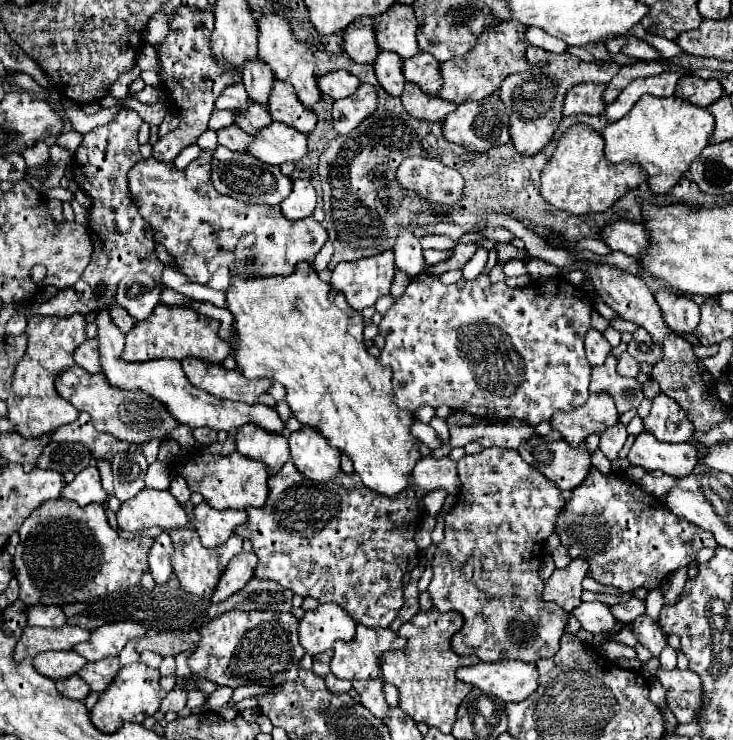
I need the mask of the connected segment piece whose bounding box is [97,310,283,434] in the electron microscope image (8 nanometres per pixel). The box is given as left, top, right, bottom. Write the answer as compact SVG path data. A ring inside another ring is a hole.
M99 310L97 314L97 326L99 326L99 352L101 352L101 366L103 366L103 374L107 376L107 380L115 386L121 386L125 390L143 390L149 396L153 396L155 400L163 402L169 412L173 414L173 418L177 418L181 424L189 426L189 428L213 428L213 430L235 430L247 422L255 422L261 428L269 430L269 432L283 432L283 420L279 418L279 414L263 404L245 404L245 402L233 402L233 400L219 400L195 386L189 384L189 380L183 374L181 362L179 360L167 360L161 358L157 364L127 364L121 360L121 330L117 330L117 326L111 322L109 312L107 310Z

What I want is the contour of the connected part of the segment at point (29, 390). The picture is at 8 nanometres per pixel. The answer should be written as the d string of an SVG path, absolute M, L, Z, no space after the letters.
M25 312L27 318L27 350L19 360L17 370L13 374L13 388L7 400L9 414L7 418L15 426L15 430L25 438L43 436L63 424L75 422L79 412L75 406L67 404L55 390L55 378L75 364L73 354L81 342L87 340L85 328L87 320L83 314L73 314L71 318L55 318L55 316L35 316Z

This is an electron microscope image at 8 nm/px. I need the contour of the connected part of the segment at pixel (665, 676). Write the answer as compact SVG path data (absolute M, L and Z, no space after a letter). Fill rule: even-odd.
M659 670L657 680L667 690L667 704L681 724L689 724L703 708L703 686L691 670Z

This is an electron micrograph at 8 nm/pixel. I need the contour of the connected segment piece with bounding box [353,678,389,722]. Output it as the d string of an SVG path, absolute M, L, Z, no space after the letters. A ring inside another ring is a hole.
M369 680L369 682L355 682L353 688L359 692L361 696L361 704L371 710L371 714L375 714L375 718L383 720L387 718L389 714L389 704L385 700L385 694L383 694L383 680Z

